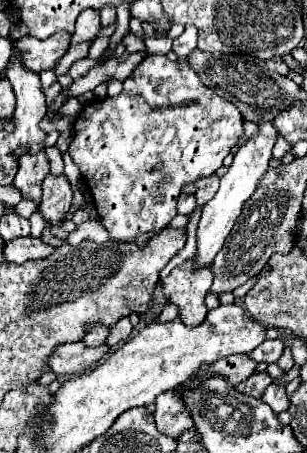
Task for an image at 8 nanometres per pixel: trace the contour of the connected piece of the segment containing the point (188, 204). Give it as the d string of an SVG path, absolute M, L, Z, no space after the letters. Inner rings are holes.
M180 194L178 198L178 212L180 214L192 214L196 208L196 196L192 194Z

